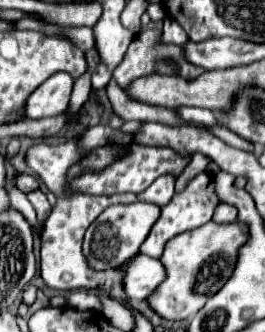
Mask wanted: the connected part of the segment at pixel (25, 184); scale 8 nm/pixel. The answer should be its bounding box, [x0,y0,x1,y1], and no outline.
[18,174,38,192]

